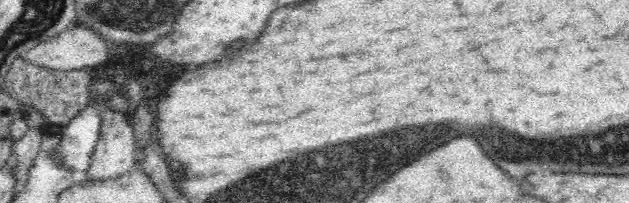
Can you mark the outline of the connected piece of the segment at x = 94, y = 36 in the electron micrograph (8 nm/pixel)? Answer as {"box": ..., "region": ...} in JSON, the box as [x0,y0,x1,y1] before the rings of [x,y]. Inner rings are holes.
{"box":[20,24,109,70],"region":[[[73,24],[66,31],[51,37],[49,40],[39,43],[34,49],[22,53],[20,58],[34,65],[46,67],[54,70],[73,70],[83,67],[94,67],[105,61],[108,57],[109,49],[106,46],[106,39],[93,29]]]}

